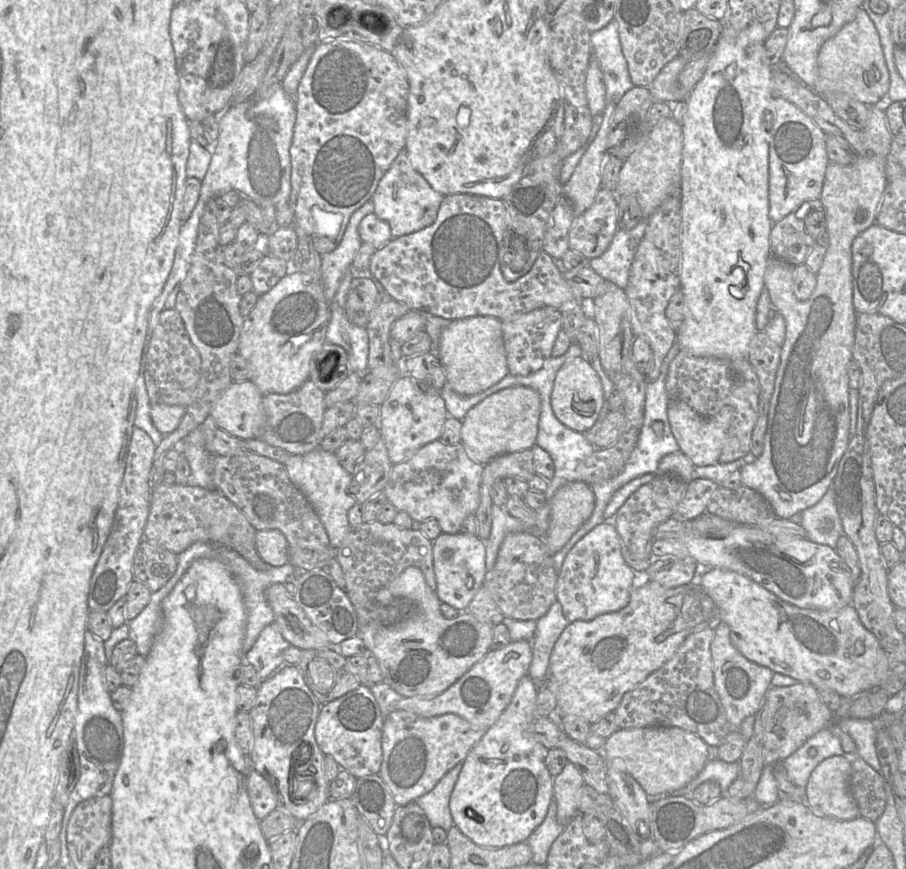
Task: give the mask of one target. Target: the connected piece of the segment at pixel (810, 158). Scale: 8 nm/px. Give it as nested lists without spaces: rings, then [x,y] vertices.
[[[779,97],[773,98],[765,111],[771,111],[774,121],[769,133],[769,216],[774,223],[794,212],[803,202],[819,199],[829,159],[826,133],[799,107]]]

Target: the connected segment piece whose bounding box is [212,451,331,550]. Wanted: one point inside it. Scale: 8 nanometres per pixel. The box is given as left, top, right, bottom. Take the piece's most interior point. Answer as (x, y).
(260, 487)

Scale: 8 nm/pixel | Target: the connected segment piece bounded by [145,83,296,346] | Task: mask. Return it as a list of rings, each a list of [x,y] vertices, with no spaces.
[[[278,83],[270,89],[267,97],[232,105],[218,116],[219,137],[212,154],[191,139],[186,174],[202,181],[200,197],[190,217],[181,226],[171,271],[161,294],[150,308],[146,346],[149,346],[169,294],[181,284],[191,267],[198,226],[207,203],[230,190],[238,191],[260,207],[288,203],[291,193],[290,146],[295,121],[295,99],[287,95]]]

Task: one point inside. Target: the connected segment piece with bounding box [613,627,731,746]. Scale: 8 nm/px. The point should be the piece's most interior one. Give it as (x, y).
(681, 693)

